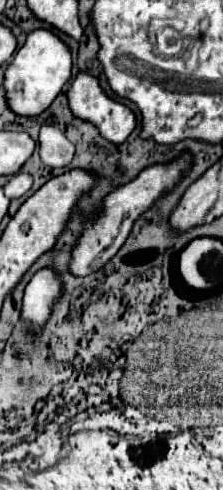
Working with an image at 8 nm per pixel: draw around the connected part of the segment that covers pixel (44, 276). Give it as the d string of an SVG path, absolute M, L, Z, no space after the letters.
M44 268L34 274L30 284L24 292L24 306L22 306L22 320L32 326L32 332L40 330L46 320L48 312L52 312L52 304L60 296L60 280L54 270Z

